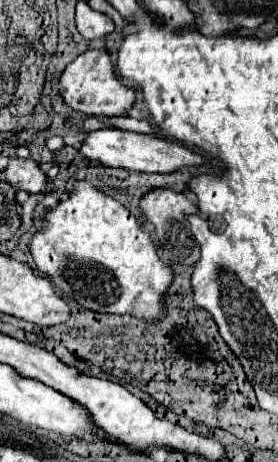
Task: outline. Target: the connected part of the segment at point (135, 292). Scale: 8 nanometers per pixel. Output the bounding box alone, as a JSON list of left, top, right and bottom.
[29,181,173,321]

